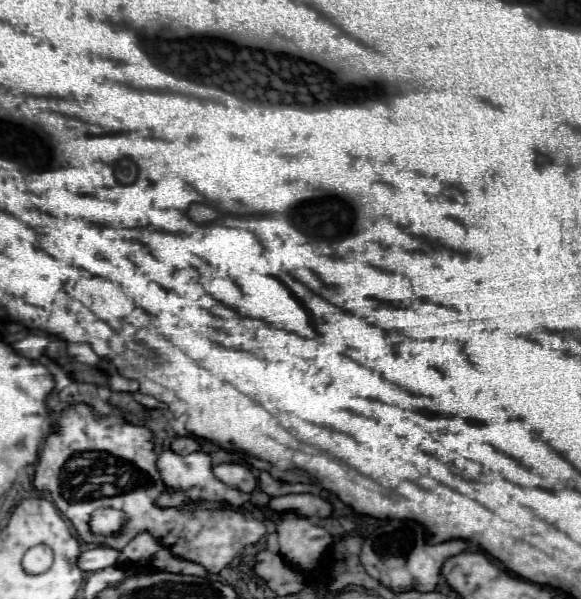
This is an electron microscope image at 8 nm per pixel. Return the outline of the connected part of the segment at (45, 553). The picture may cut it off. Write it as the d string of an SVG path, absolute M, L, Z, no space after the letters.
M38 545L26 551L24 559L22 559L22 569L28 575L38 575L48 571L48 567L52 565L52 549L46 545Z

